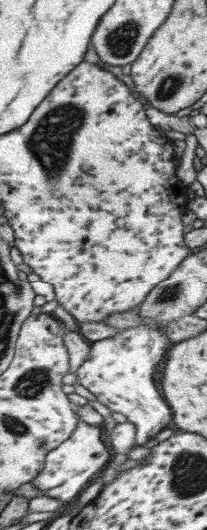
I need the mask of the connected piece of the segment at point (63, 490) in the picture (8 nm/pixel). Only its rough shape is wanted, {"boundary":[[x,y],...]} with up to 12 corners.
{"boundary":[[79,417],[32,480],[69,509],[112,457]]}

